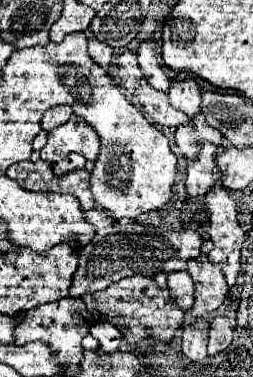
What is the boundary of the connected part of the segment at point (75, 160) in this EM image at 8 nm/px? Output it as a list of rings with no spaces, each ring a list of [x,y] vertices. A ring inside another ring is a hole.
[[[74,153],[74,155],[68,155],[66,159],[58,161],[58,163],[54,165],[54,173],[60,177],[60,175],[66,175],[66,173],[70,173],[70,171],[84,169],[84,163],[86,163],[86,159],[84,159],[82,155]]]

